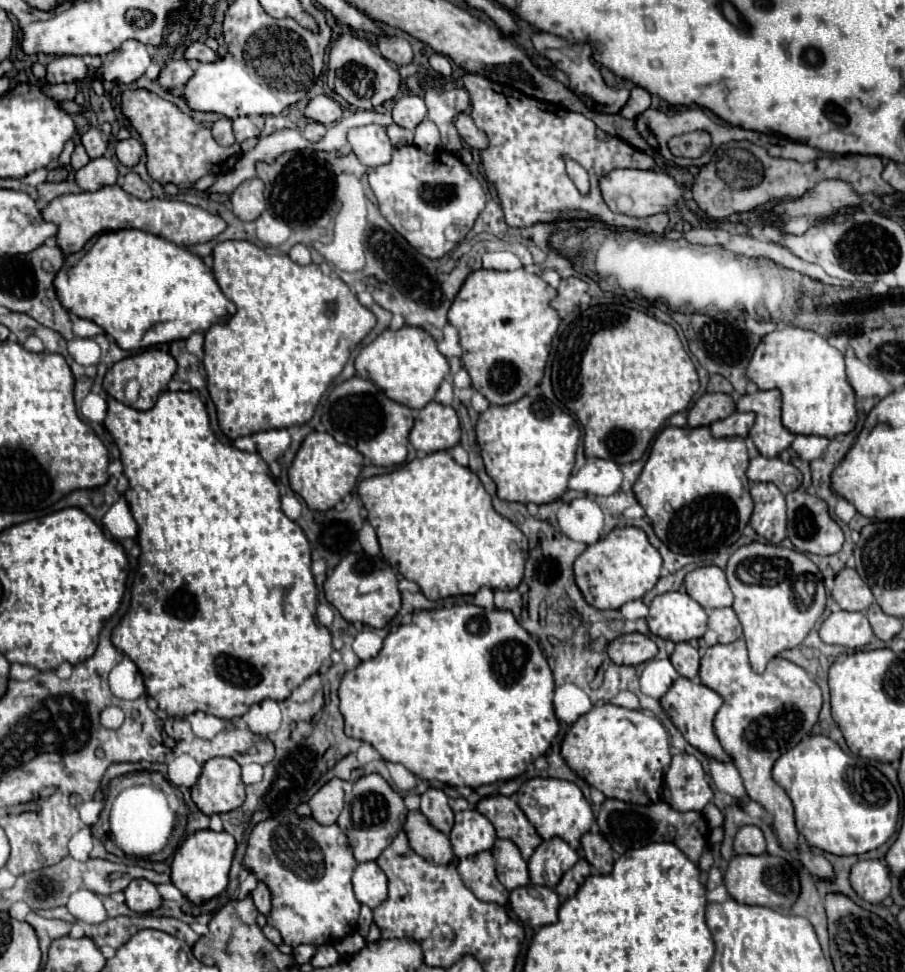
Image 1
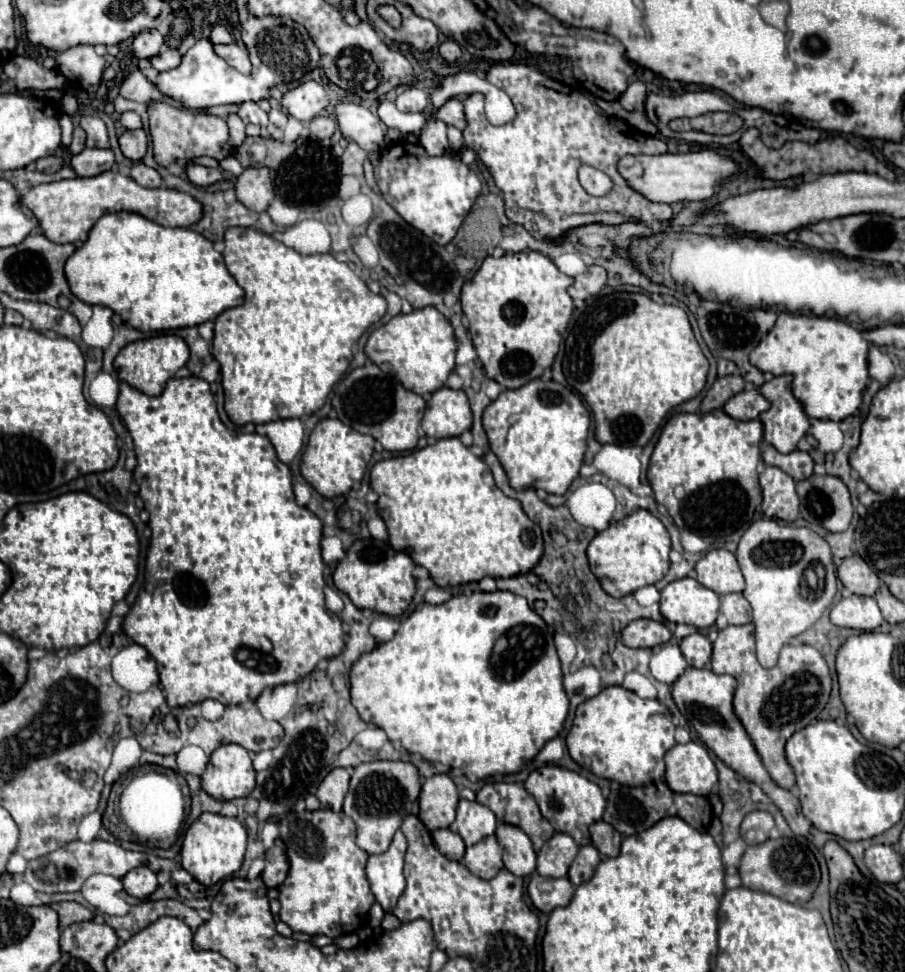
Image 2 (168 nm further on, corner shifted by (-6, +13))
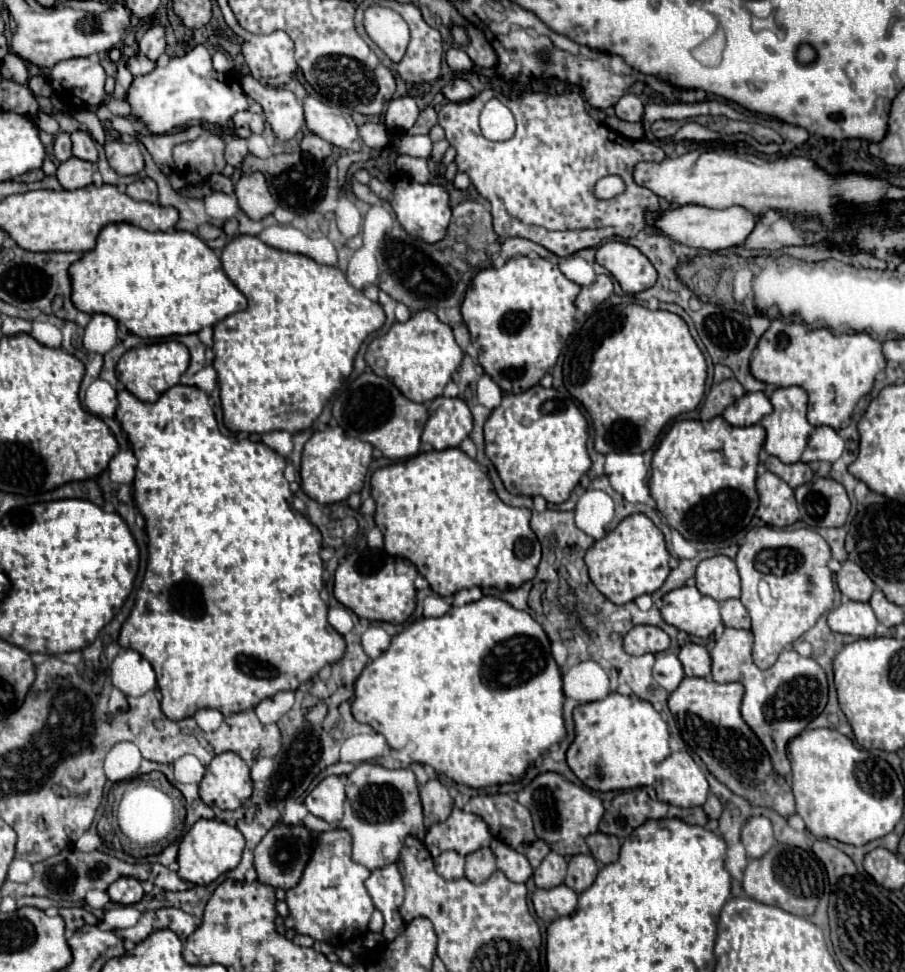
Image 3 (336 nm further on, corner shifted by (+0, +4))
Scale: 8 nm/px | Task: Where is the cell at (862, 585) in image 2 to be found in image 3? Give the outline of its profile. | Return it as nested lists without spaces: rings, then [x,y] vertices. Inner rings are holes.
[[[852,561],[842,563],[842,569],[836,573],[836,583],[842,595],[852,601],[868,601],[876,589],[872,579]]]

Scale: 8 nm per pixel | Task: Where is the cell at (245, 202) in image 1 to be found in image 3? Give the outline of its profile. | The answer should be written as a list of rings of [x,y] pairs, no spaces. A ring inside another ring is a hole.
[[[262,173],[242,175],[234,185],[234,195],[238,199],[240,209],[252,221],[260,221],[276,209],[270,191],[266,191],[266,179]]]

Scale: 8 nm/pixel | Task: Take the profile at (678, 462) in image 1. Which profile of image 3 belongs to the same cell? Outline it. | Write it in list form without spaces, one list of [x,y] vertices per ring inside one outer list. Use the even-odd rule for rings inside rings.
[[[714,417],[710,421],[676,421],[662,437],[652,457],[652,477],[648,481],[650,495],[666,523],[688,541],[720,543],[744,531],[758,509],[758,493],[754,483],[758,451],[764,445],[764,437],[766,433],[760,425],[732,427],[722,417]]]

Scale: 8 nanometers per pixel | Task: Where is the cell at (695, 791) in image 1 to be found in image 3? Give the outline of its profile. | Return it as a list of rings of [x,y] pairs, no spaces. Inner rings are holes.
[[[670,753],[656,773],[656,793],[660,801],[676,807],[704,805],[708,797],[708,781],[696,761],[684,753]]]

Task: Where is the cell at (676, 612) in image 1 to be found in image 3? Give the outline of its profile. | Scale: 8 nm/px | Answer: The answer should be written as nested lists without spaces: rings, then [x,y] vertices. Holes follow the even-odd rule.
[[[678,587],[662,597],[662,619],[694,637],[710,637],[722,623],[720,607],[696,587]]]

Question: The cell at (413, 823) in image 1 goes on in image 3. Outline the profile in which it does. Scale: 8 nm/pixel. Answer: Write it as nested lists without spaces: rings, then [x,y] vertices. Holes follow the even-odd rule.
[[[446,851],[440,853],[436,859],[436,871],[444,877],[444,879],[460,879],[464,875],[464,857],[454,853],[454,851]]]

